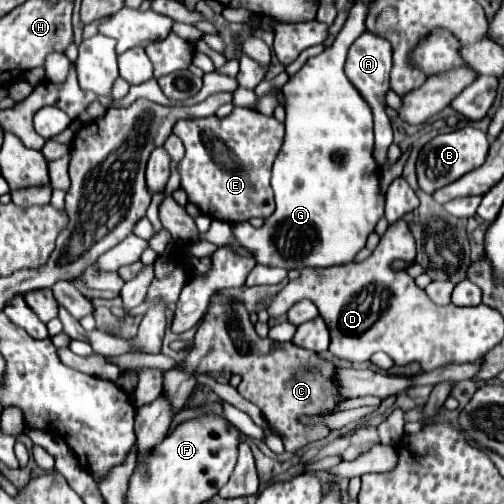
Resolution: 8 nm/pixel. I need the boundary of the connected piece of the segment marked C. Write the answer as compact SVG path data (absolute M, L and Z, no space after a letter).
M215 293L215 295L211 297L211 303L209 303L209 307L207 307L207 313L205 313L205 317L203 317L203 321L201 321L201 325L199 325L199 329L197 329L193 347L189 349L189 353L187 353L187 357L185 357L185 361L183 361L181 365L183 365L181 369L171 369L171 371L163 373L163 397L167 397L167 401L169 401L171 409L175 409L175 413L183 409L187 397L191 395L191 391L193 391L193 387L195 387L195 383L197 383L195 377L193 377L195 373L213 373L213 371L217 371L217 373L237 373L237 375L241 375L241 379L243 379L243 381L239 383L239 387L237 387L239 393L241 393L247 401L255 403L255 405L261 409L261 413L263 413L263 417L267 419L269 427L273 429L273 433L277 433L277 435L281 437L281 441L283 441L283 445L285 445L285 451L291 451L291 453L295 453L295 451L307 447L309 443L315 443L315 441L325 439L325 437L329 435L329 431L331 431L331 429L329 429L327 425L323 425L323 423L317 423L317 425L303 425L303 423L299 421L303 415L307 415L307 417L331 415L331 413L335 413L337 405L343 403L343 399L341 399L341 395L339 395L339 387L337 387L337 383L333 381L333 379L335 379L335 375L333 375L333 373L335 373L335 365L333 365L331 361L323 359L323 357L321 357L319 353L315 353L315 351L297 347L297 345L291 343L291 341L287 341L285 345L275 345L269 337L261 339L261 337L255 333L255 327L253 327L253 323L249 321L249 313L247 313L247 309L243 307L243 303L237 301L237 299L219 295L219 293Z

